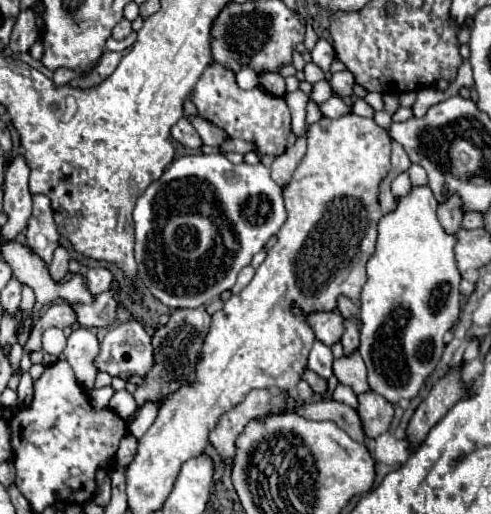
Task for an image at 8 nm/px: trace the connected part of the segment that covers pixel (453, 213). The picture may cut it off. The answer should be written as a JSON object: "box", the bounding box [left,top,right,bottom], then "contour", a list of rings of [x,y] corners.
{"box":[437,197,462,235],"contour":[[[450,197],[446,203],[439,204],[437,208],[438,219],[446,233],[454,235],[460,229],[462,223],[462,211],[460,211],[460,199]]]}

